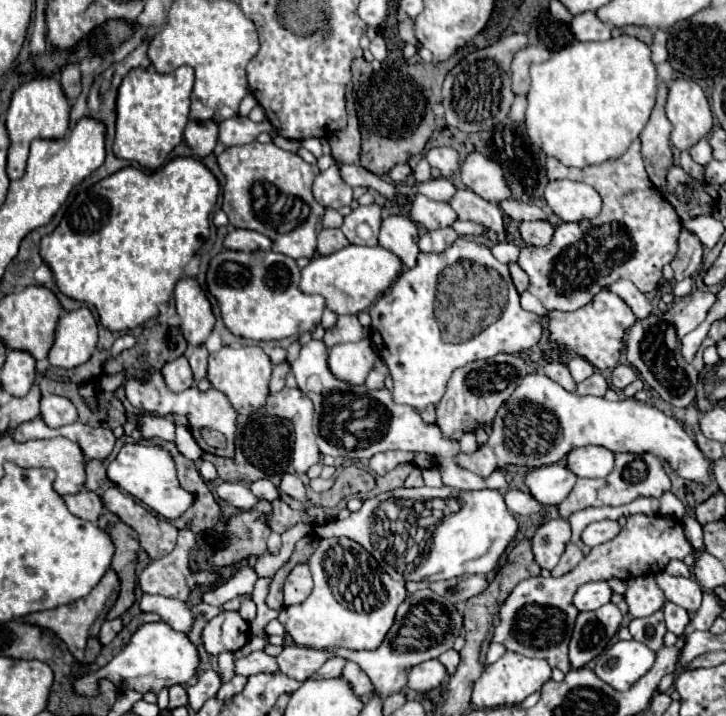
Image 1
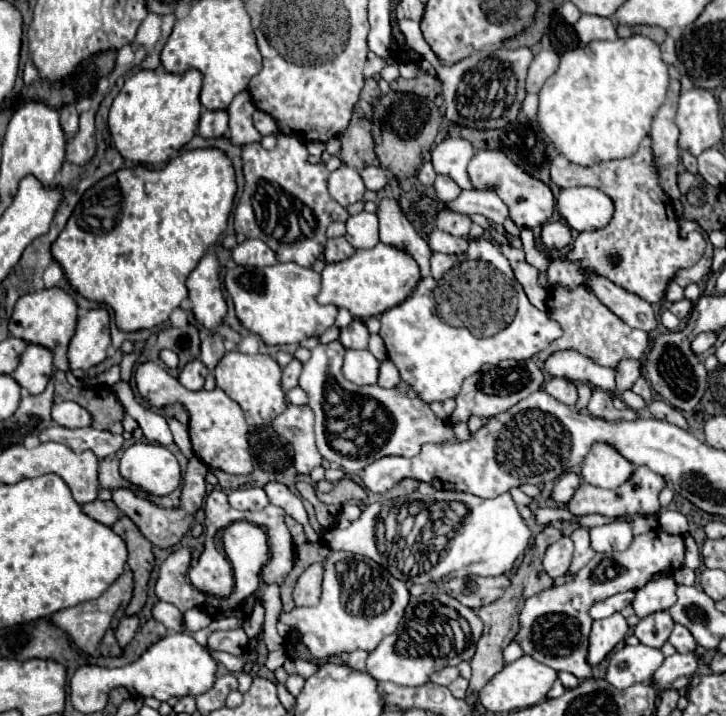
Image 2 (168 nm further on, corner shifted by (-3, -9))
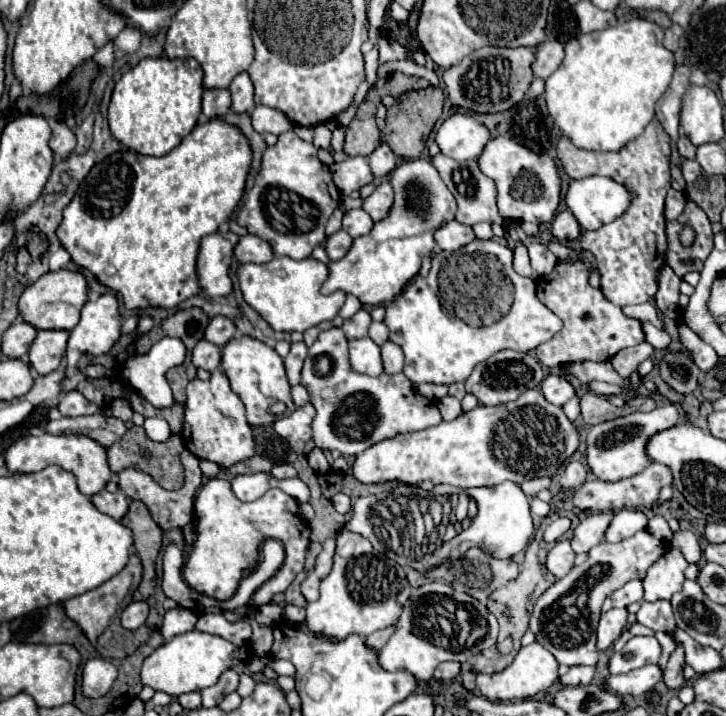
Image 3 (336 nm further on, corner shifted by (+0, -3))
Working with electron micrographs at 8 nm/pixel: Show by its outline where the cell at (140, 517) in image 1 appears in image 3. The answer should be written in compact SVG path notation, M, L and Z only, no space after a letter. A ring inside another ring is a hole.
M184 449L180 455L180 461L184 468L184 474L186 474L186 482L180 490L164 490L160 484L154 482L154 478L138 468L124 468L120 474L118 474L118 486L120 490L130 498L130 500L142 500L152 518L160 524L160 528L166 532L170 528L184 528L186 524L192 522L192 504L194 504L194 494L202 482L202 472L200 472L200 466L198 466L198 458L192 456L187 449Z

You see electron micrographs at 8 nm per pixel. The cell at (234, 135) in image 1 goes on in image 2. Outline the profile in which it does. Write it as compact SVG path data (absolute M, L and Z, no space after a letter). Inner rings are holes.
M243 90L243 94L235 96L235 102L231 102L227 112L229 112L229 134L227 134L227 138L235 146L247 146L253 142L261 142L263 136L259 134L259 130L253 126L253 120L251 120L255 106L253 106L247 90Z

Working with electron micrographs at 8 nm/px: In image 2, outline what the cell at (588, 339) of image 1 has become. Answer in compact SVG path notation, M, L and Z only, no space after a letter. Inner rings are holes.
M579 286L575 290L551 290L547 300L549 316L563 328L563 336L555 340L549 348L539 352L539 360L547 360L557 350L577 350L591 358L599 366L617 368L621 360L627 358L643 358L647 346L649 346L649 334L637 328L627 326L619 316L615 316L605 304L599 302L599 298L585 286Z

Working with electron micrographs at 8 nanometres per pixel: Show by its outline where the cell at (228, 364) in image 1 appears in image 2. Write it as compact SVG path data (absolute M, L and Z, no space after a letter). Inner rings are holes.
M229 352L219 360L213 376L217 380L217 386L231 400L235 400L241 406L249 426L269 424L275 416L279 416L283 412L283 406L287 404L285 394L281 390L281 368L267 354L249 356L249 354L241 354L241 352Z

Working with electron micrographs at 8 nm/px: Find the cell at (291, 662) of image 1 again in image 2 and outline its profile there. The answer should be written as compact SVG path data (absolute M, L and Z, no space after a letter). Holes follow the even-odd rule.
M289 674L289 678L287 678L287 682L285 682L285 686L287 686L287 690L293 694L293 696L297 696L299 692L301 692L301 688L303 688L303 684L305 684L305 678L301 676L301 674Z

